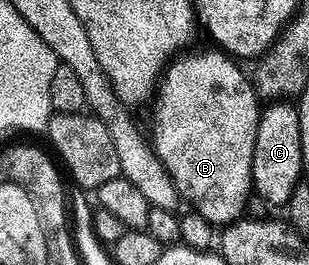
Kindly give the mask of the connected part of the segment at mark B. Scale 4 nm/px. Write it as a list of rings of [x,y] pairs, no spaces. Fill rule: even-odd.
[[[219,48],[212,50],[196,50],[193,54],[189,52],[181,53],[179,56],[169,61],[158,85],[154,90],[154,99],[156,103],[152,106],[152,134],[150,130],[150,145],[156,154],[160,157],[160,163],[169,173],[170,180],[176,186],[179,197],[184,202],[188,201],[195,213],[206,216],[213,224],[227,224],[235,222],[245,213],[248,206],[248,197],[253,197],[252,188],[252,161],[254,160],[254,140],[258,136],[258,120],[262,109],[261,99],[258,97],[256,88],[251,77],[248,78],[240,71],[241,63],[237,59],[227,55]]]

